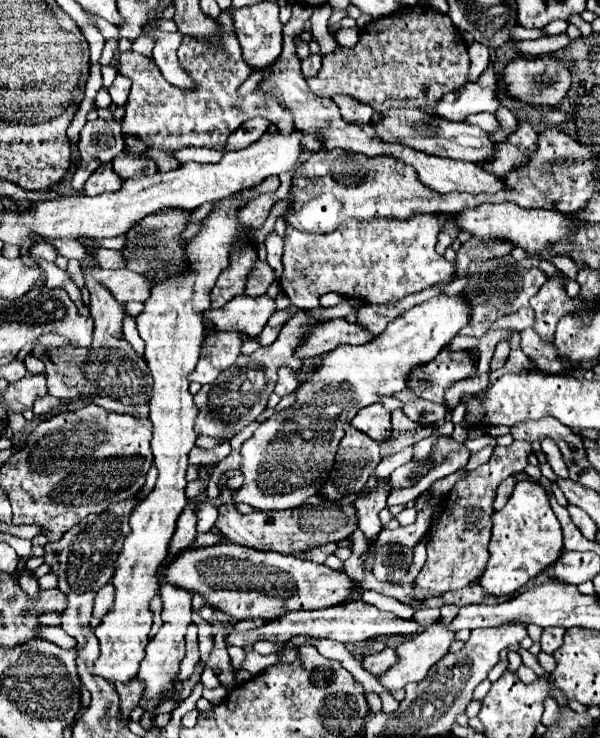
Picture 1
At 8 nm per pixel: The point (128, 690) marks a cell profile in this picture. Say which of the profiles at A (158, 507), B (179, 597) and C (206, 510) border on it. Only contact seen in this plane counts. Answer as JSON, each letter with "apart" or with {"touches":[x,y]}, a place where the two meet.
{"A":{"touches":[126,683]},"B":{"touches":[141,686]},"C":"apart"}

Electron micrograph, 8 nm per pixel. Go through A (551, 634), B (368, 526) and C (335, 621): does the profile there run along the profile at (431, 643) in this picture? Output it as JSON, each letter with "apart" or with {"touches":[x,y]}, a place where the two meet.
{"A":"apart","B":"apart","C":{"touches":[416,632]}}

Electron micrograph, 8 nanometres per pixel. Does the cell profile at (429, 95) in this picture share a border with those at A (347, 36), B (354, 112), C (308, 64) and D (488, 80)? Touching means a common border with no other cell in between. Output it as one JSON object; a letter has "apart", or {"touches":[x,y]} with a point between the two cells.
{"A":{"touches":[354,44]},"B":{"touches":[356,99]},"C":{"touches":[318,70]},"D":{"touches":[444,95]}}

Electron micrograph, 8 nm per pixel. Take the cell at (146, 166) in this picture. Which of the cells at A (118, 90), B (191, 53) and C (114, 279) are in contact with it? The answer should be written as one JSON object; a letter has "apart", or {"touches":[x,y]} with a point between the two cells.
{"A":"apart","B":{"touches":[148,159]},"C":"apart"}

